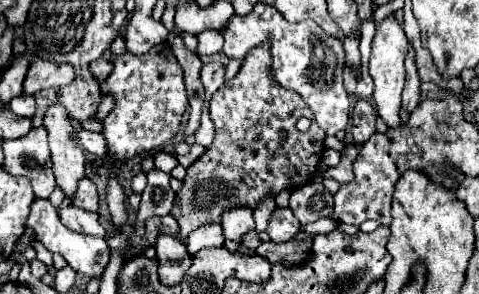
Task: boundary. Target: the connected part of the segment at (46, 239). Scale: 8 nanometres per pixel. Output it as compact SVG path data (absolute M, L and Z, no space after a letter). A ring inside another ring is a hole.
M40 198L34 200L26 224L30 228L34 228L38 242L42 242L48 250L54 250L54 252L62 254L66 258L66 262L76 272L80 272L84 276L90 276L90 278L102 278L102 274L104 274L104 270L106 270L106 266L110 262L110 248L108 248L104 238L94 238L94 236L88 236L88 234L74 234L72 230L66 230L60 224L58 212L50 204L50 200L40 200Z

